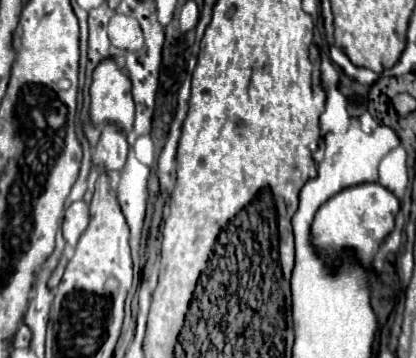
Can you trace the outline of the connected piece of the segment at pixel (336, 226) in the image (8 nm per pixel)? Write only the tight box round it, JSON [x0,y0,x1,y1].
[313,184,397,268]

